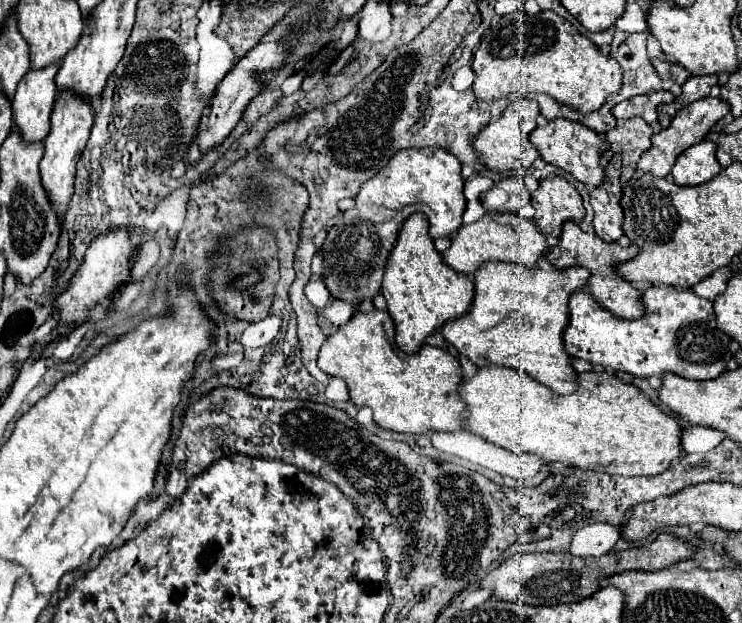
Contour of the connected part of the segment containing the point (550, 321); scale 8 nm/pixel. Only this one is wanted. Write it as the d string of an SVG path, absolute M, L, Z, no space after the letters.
M501 261L487 263L487 265L483 265L483 267L475 273L475 301L473 301L469 313L463 315L463 317L459 317L459 319L447 321L447 323L443 325L443 329L441 329L441 333L443 333L443 337L447 339L449 345L453 345L461 355L465 355L465 357L467 357L471 363L475 363L477 367L485 367L485 365L513 367L513 369L519 369L519 371L531 375L535 381L547 385L547 387L553 389L555 393L559 393L559 395L569 395L569 393L573 393L575 387L577 387L577 373L575 373L573 365L569 363L571 357L567 355L565 345L563 345L563 331L565 331L567 325L569 325L569 297L571 297L571 293L575 293L575 291L579 291L581 287L585 287L587 281L589 281L589 277L591 277L591 273L589 273L585 267L569 267L569 269L551 269L551 271L545 271L545 269L539 269L539 267L535 267L535 269L523 269L523 267L515 265L515 263L501 263Z

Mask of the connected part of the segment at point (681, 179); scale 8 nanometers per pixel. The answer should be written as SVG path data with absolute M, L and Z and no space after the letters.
M701 141L689 149L685 149L677 163L673 165L673 183L677 185L701 185L713 179L721 171L721 165L715 157L715 143Z

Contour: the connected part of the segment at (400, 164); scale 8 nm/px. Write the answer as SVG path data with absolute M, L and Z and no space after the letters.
M403 149L395 153L391 163L383 167L371 181L361 185L355 197L355 209L343 213L345 227L331 227L321 245L323 283L331 297L343 299L357 307L363 301L373 301L381 291L385 263L397 241L399 229L413 213L423 213L429 219L429 235L433 239L449 237L463 225L465 197L461 163L449 151Z

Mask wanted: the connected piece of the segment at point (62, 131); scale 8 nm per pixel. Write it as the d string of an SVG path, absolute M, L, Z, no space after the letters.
M55 97L55 107L51 113L51 131L45 139L45 155L39 163L43 187L47 189L55 213L63 219L67 201L71 201L73 181L75 181L75 165L81 157L81 151L89 139L93 127L93 109L91 105L83 105L83 101L75 101L75 97Z

